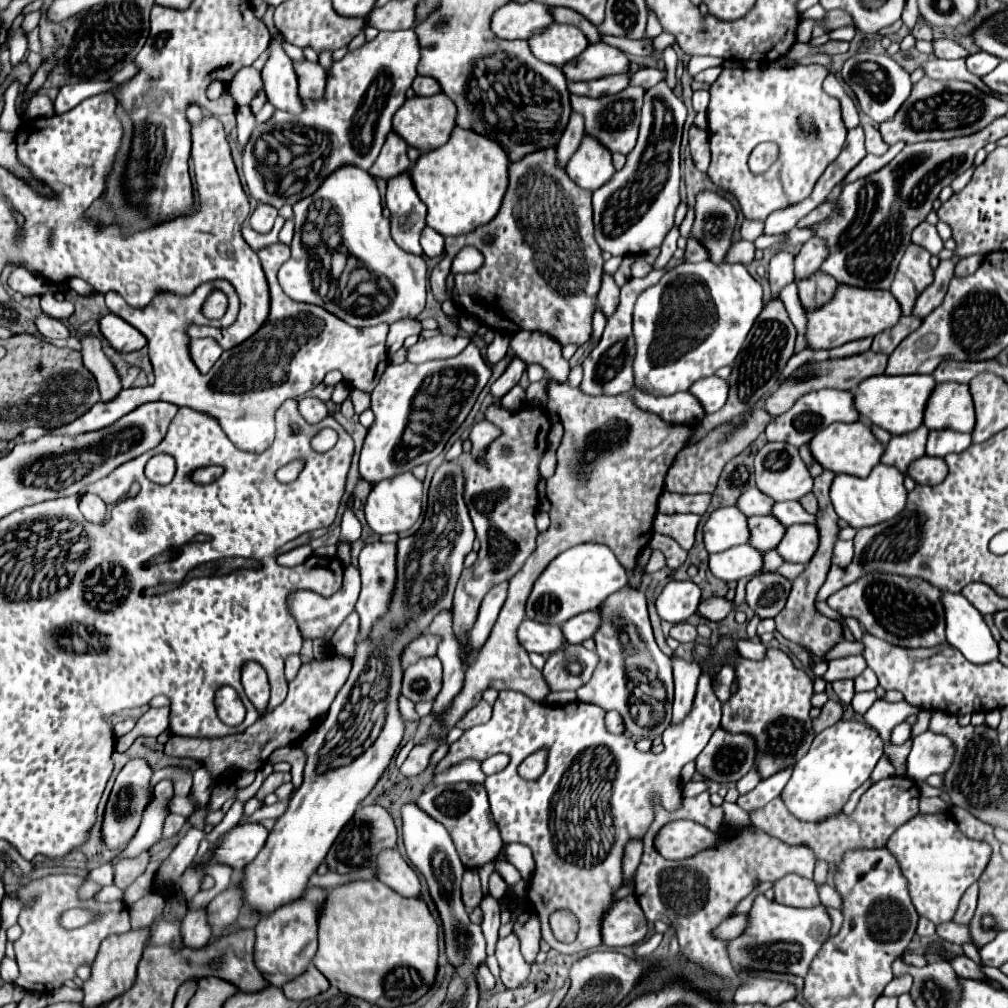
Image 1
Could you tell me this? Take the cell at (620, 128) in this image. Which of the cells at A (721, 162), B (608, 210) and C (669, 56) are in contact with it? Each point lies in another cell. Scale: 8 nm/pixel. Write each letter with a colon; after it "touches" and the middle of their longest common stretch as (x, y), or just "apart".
A: apart
B: touches (639, 122)
C: apart

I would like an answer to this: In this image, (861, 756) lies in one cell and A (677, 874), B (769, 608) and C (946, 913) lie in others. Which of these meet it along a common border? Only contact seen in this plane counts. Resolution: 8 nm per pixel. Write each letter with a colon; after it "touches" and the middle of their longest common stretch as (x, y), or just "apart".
A: apart
B: apart
C: apart

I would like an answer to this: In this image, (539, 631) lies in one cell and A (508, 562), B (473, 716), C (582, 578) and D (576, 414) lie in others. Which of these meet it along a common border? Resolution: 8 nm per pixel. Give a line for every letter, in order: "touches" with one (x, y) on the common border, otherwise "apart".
A: apart
B: apart
C: touches (542, 622)
D: touches (517, 637)

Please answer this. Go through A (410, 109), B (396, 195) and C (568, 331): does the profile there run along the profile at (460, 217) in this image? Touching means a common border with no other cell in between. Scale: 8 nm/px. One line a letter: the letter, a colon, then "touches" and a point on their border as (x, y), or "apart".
A: touches (442, 144)
B: touches (419, 197)
C: touches (497, 211)

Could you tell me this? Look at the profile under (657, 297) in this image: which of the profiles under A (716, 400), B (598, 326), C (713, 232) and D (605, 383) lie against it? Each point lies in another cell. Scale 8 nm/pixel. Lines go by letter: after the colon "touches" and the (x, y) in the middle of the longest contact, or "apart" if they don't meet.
A: touches (700, 378)
B: apart
C: touches (715, 262)
D: touches (633, 331)

